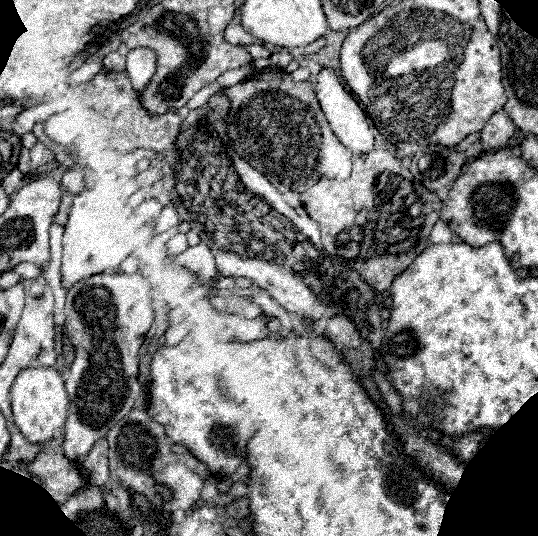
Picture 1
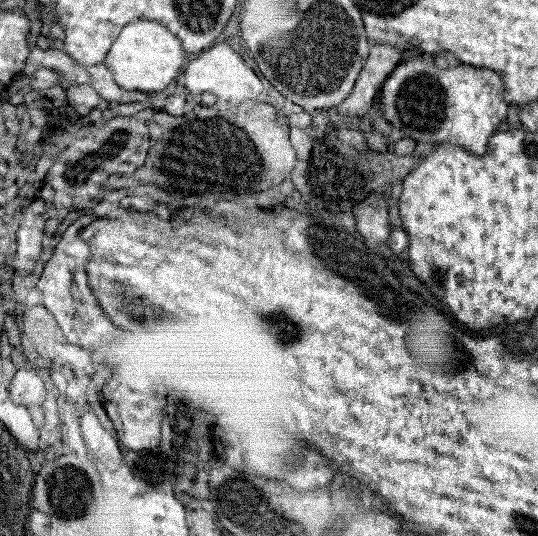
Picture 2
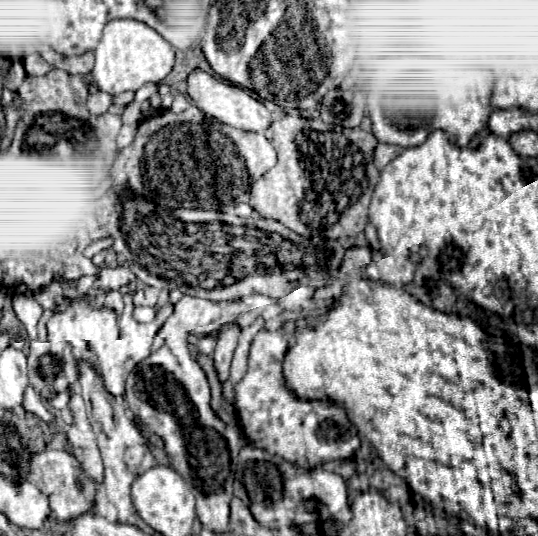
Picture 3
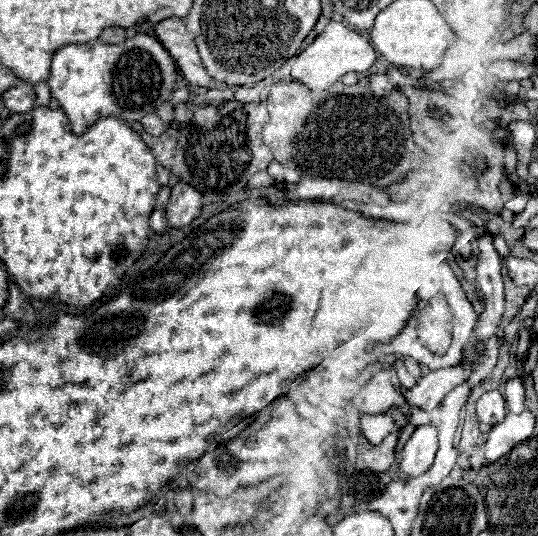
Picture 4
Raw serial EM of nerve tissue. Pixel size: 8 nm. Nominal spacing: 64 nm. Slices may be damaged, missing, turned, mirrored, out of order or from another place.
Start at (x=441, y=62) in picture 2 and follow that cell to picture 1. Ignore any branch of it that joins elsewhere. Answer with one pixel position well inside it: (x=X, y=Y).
(x=531, y=149)

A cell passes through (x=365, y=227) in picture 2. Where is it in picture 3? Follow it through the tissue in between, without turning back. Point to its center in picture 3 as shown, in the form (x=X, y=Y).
(x=394, y=269)

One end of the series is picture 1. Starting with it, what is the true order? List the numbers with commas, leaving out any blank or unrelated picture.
1, 3, 4, 2

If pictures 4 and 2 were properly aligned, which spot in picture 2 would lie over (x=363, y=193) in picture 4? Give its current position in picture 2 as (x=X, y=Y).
(x=194, y=215)

